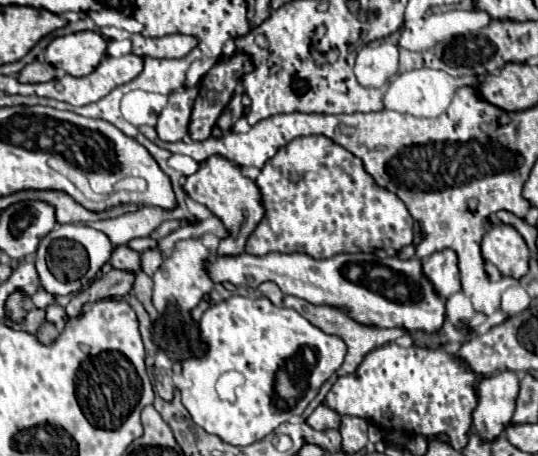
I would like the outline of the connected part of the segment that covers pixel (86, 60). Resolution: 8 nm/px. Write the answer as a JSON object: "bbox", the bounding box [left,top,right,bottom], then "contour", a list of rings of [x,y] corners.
{"bbox":[45,31,107,77],"contour":[[[81,31],[53,39],[47,47],[45,59],[73,77],[83,77],[97,69],[105,57],[105,49],[107,39],[101,37],[101,33]]]}

